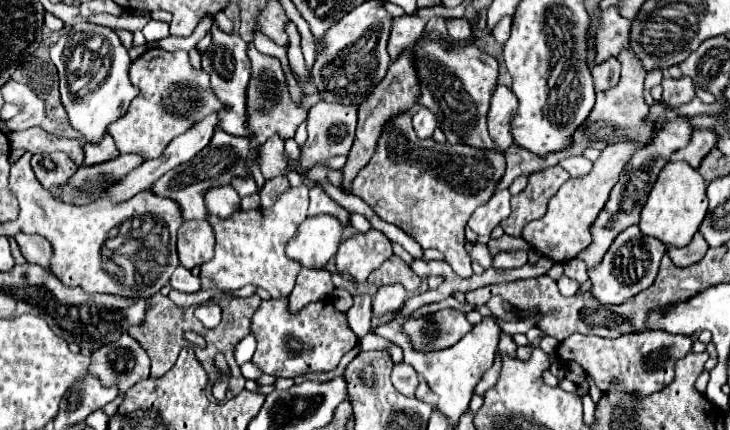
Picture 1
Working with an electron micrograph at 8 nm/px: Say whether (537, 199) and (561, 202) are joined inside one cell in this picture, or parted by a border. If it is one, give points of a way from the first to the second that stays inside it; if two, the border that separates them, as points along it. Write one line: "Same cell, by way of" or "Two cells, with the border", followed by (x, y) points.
Two cells, with the border (520, 236), (527, 224), (545, 216), (550, 199), (555, 196), (559, 188), (567, 180), (570, 180), (570, 177)

